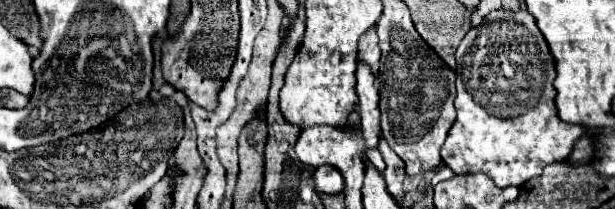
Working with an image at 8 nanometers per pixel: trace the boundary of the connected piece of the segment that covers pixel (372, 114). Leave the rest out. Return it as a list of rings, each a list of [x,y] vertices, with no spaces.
[[[358,63],[356,71],[356,91],[358,91],[358,113],[360,113],[360,131],[366,147],[374,149],[380,141],[380,109],[378,109],[378,89],[374,85],[374,75],[368,65]]]

